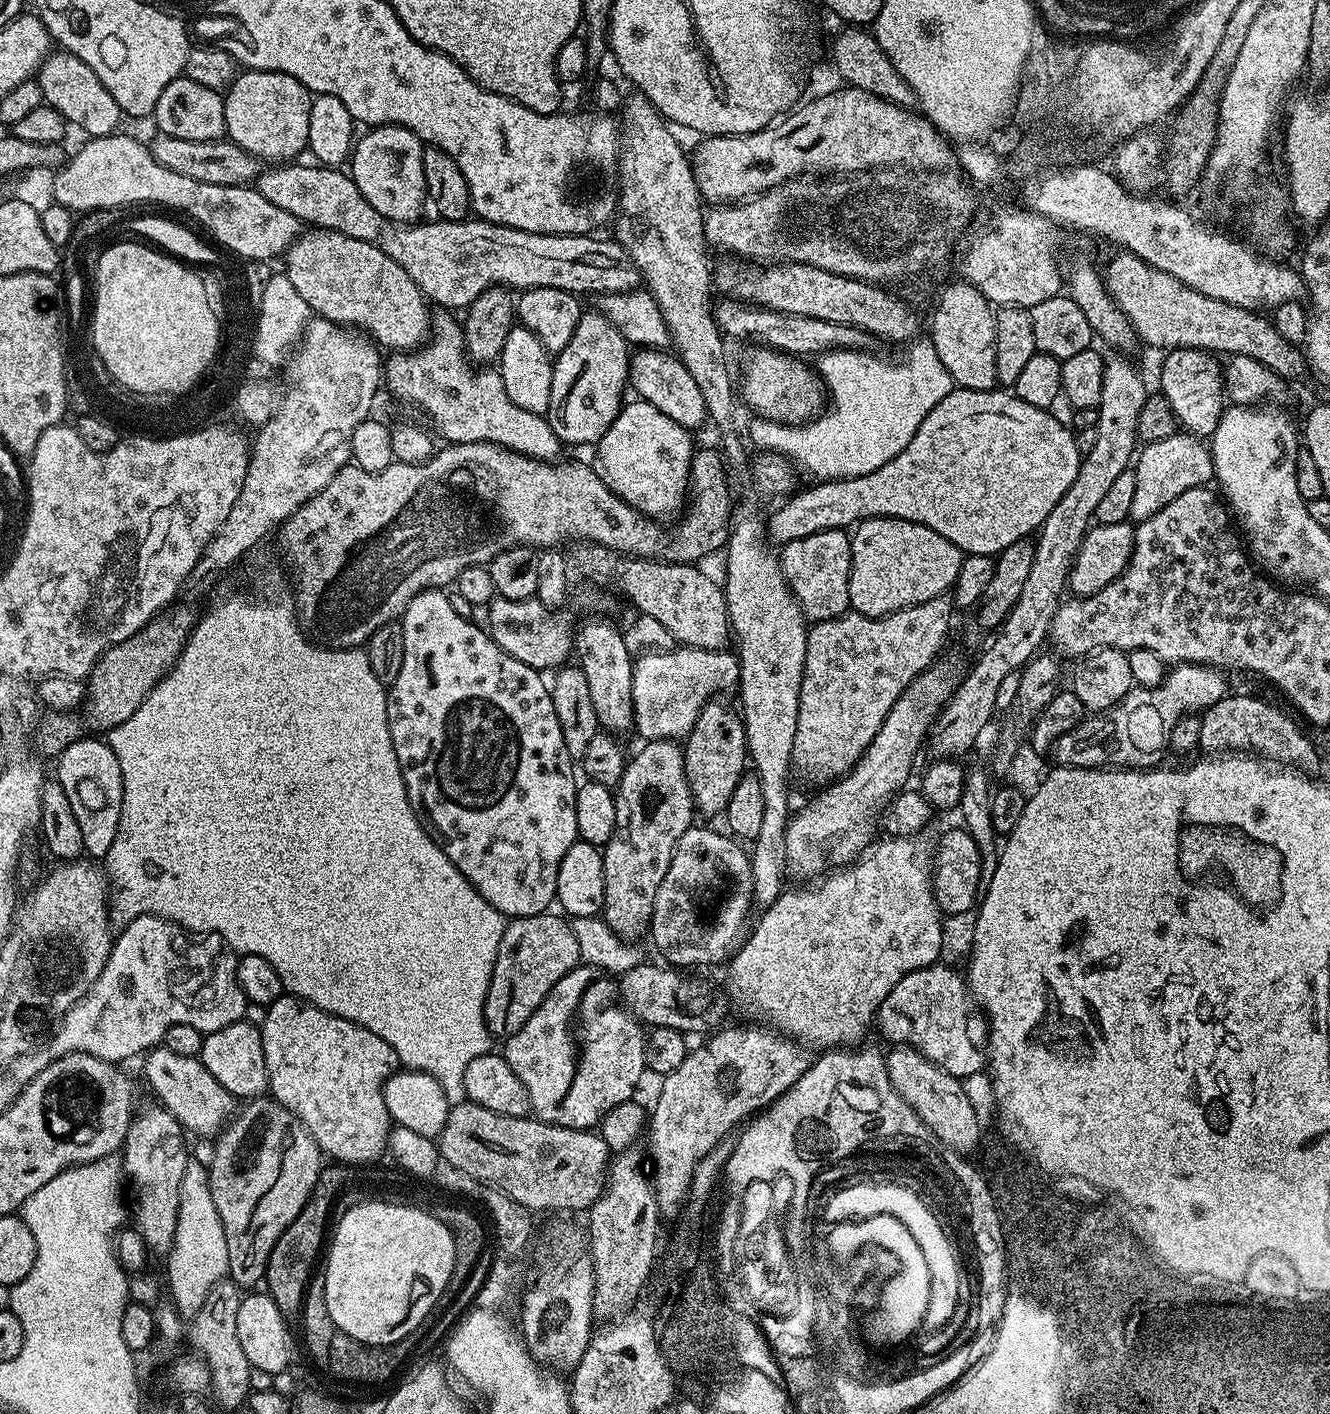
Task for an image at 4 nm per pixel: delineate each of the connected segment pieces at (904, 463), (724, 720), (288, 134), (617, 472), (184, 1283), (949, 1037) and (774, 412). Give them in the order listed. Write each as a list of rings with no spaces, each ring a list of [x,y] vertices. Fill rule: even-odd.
[[[953,387],[952,392],[922,418],[922,426],[918,426],[906,450],[890,458],[886,466],[878,466],[878,470],[870,474],[852,476],[849,480],[813,483],[813,488],[805,492],[793,491],[787,499],[777,503],[780,505],[776,513],[766,520],[767,539],[773,545],[783,546],[826,530],[848,530],[861,520],[879,516],[926,526],[970,556],[982,554],[995,558],[1006,546],[1029,539],[1046,522],[1050,510],[1058,506],[1062,494],[1074,486],[1082,457],[1074,432],[1065,421],[1063,424],[1058,417],[1051,416],[1053,413],[1047,408],[1022,402],[1022,398],[1011,391],[998,391]]]
[[[712,698],[702,706],[682,744],[684,773],[692,792],[692,802],[695,811],[704,816],[719,817],[723,813],[724,807],[730,802],[734,786],[738,786],[740,777],[745,775],[744,763],[746,766],[750,760],[744,722],[720,700],[723,699]]]
[[[241,71],[228,84],[224,96],[227,139],[261,162],[295,161],[296,155],[308,147],[313,99],[313,93],[298,78],[290,78],[285,72]]]
[[[632,398],[621,407],[610,430],[606,430],[603,438],[596,441],[594,467],[618,498],[645,516],[675,517],[685,507],[688,495],[688,476],[692,472],[694,451],[692,436],[693,433],[674,422],[674,418],[666,418],[658,406]]]
[[[189,1158],[186,1162],[186,1174],[182,1174],[182,1190],[180,1191],[180,1201],[178,1202],[178,1222],[176,1223],[176,1229],[174,1230],[174,1242],[172,1243],[172,1251],[168,1253],[166,1257],[166,1263],[168,1263],[168,1284],[166,1280],[166,1288],[172,1291],[170,1296],[171,1303],[176,1305],[176,1313],[180,1316],[180,1319],[185,1322],[191,1322],[194,1318],[194,1314],[198,1314],[198,1310],[202,1310],[202,1302],[206,1302],[206,1294],[210,1294],[210,1290],[219,1282],[219,1280],[225,1279],[228,1275],[227,1268],[227,1250],[226,1250],[226,1237],[225,1231],[222,1228],[222,1220],[219,1217],[217,1211],[217,1203],[214,1198],[214,1194],[210,1194],[210,1178],[208,1177],[208,1164],[205,1161],[196,1160],[196,1158]]]
[[[944,962],[931,964],[929,968],[913,970],[886,994],[886,998],[880,1003],[874,1017],[875,1027],[880,1027],[880,1032],[891,1043],[896,1046],[907,1046],[916,1048],[934,1066],[946,1070],[946,1074],[961,1073],[963,1076],[975,1077],[975,1072],[985,1067],[986,1052],[983,1047],[976,1045],[976,1040],[972,1037],[972,1028],[968,1025],[968,1004],[970,1005],[970,993],[965,977],[960,976],[952,968],[947,968]]]
[[[757,347],[748,358],[740,384],[744,404],[761,419],[779,424],[802,424],[813,419],[826,402],[826,392],[819,373],[805,361],[773,348]],[[824,402],[824,405],[822,405]]]

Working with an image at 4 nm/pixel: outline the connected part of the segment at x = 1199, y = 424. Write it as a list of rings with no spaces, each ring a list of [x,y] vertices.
[[[1173,348],[1165,356],[1168,357],[1165,358],[1164,365],[1160,368],[1159,391],[1166,398],[1166,402],[1170,406],[1172,413],[1176,415],[1177,425],[1185,433],[1197,438],[1211,437],[1226,407],[1221,361],[1216,361],[1219,359],[1213,353],[1203,352],[1200,348]]]

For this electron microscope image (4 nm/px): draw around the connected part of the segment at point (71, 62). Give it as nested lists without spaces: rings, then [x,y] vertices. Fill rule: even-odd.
[[[63,50],[53,51],[40,64],[38,79],[44,103],[61,112],[69,125],[77,124],[89,137],[110,136],[119,129],[116,127],[122,121],[122,113],[118,102],[82,58]]]

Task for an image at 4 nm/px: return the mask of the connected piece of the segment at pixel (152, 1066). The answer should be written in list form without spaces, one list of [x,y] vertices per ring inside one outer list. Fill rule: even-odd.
[[[157,1046],[143,1060],[144,1076],[148,1079],[153,1094],[160,1099],[157,1101],[166,1111],[174,1114],[177,1122],[189,1133],[197,1132],[200,1136],[212,1138],[228,1123],[234,1112],[234,1098],[226,1090],[226,1086],[222,1086],[222,1082],[218,1082],[218,1078],[214,1078],[214,1074],[206,1070],[200,1059],[194,1056],[182,1058],[174,1054],[174,1050]]]

